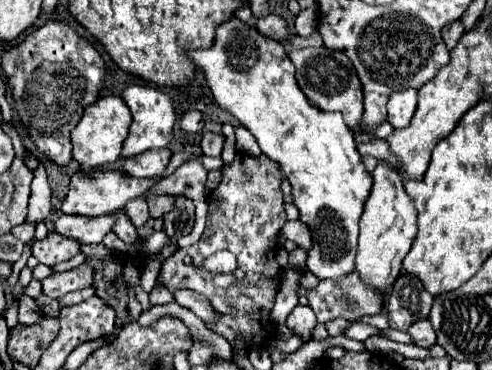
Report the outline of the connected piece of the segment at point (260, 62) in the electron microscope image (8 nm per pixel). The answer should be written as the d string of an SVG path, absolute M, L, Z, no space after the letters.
M232 16L228 22L218 26L212 48L192 50L188 52L188 56L206 74L206 80L210 84L210 90L218 106L230 112L236 120L240 120L242 126L246 126L254 134L260 150L270 160L278 162L280 170L290 180L292 204L300 212L300 222L304 222L312 234L312 248L308 250L308 258L306 258L308 272L312 272L316 278L332 278L332 280L354 272L358 220L362 216L364 202L368 200L372 188L372 176L370 172L366 172L360 154L356 150L354 132L344 124L342 116L338 112L320 112L318 108L312 108L312 104L304 100L304 94L296 84L294 68L282 44L264 38L254 26L240 22L236 16Z

